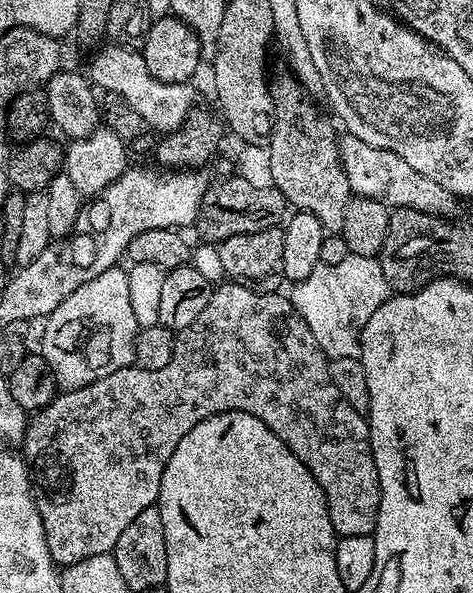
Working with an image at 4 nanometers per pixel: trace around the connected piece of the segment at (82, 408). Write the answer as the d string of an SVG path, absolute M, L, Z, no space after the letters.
M228 280L222 281L216 287L207 300L207 308L199 312L199 317L192 324L187 324L187 328L176 331L175 352L171 356L171 364L165 365L158 370L145 370L139 365L131 365L127 368L119 368L111 372L111 376L103 376L103 380L95 380L83 388L75 388L58 393L49 405L42 410L36 411L28 419L25 428L25 441L23 443L23 457L26 466L29 468L29 476L33 484L33 499L39 508L39 520L43 520L43 532L47 536L47 548L51 552L54 562L58 567L64 568L75 564L79 560L87 560L87 556L99 556L100 554L112 554L119 536L123 536L123 528L143 512L143 508L157 505L159 488L163 484L163 468L167 468L167 460L171 460L171 452L175 452L179 440L195 428L207 416L215 416L219 412L251 412L251 416L259 416L291 452L305 467L311 472L311 476L317 478L319 488L323 488L323 496L327 500L327 512L333 525L333 531L337 533L338 539L349 536L369 536L377 526L379 516L379 500L381 499L381 489L379 488L379 476L375 468L375 460L371 452L369 443L369 424L366 415L355 412L343 396L339 396L339 388L329 375L330 359L319 348L315 336L311 336L311 328L307 328L305 321L299 316L299 312L293 306L288 297L284 298L284 293L260 294L251 292L251 288L243 288L239 284Z

